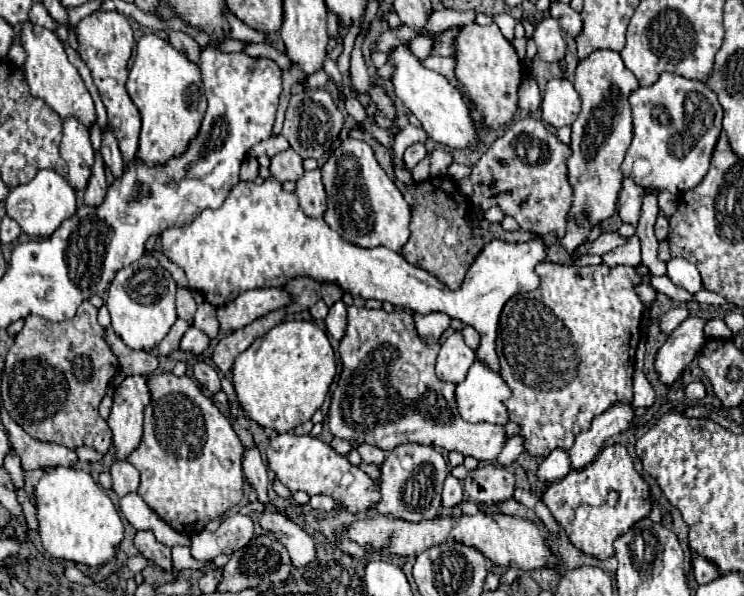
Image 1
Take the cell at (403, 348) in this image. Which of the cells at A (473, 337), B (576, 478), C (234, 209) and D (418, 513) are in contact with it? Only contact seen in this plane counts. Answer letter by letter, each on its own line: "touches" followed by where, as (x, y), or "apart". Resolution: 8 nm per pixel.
A: apart
B: apart
C: touches (405, 309)
D: touches (413, 442)

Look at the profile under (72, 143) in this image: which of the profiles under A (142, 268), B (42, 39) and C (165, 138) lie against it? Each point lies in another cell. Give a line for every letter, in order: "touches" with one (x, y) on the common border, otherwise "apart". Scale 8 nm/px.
A: apart
B: touches (78, 119)
C: apart

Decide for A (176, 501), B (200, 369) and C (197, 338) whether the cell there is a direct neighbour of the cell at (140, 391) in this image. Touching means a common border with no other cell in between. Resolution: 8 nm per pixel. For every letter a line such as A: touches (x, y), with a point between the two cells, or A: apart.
A: touches (143, 419)
B: apart
C: apart

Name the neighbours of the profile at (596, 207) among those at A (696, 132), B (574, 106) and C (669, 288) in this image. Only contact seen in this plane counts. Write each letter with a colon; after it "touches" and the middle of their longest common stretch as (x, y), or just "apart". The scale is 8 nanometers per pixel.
A: touches (632, 130)
B: touches (580, 103)
C: apart

